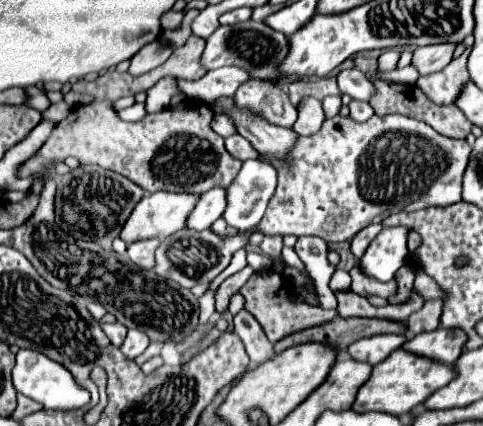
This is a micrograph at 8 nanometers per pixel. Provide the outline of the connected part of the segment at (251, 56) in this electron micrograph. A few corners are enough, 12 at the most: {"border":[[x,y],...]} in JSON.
{"border":[[264,22],[220,26],[202,54],[206,70],[238,66],[280,78],[288,40]]}

